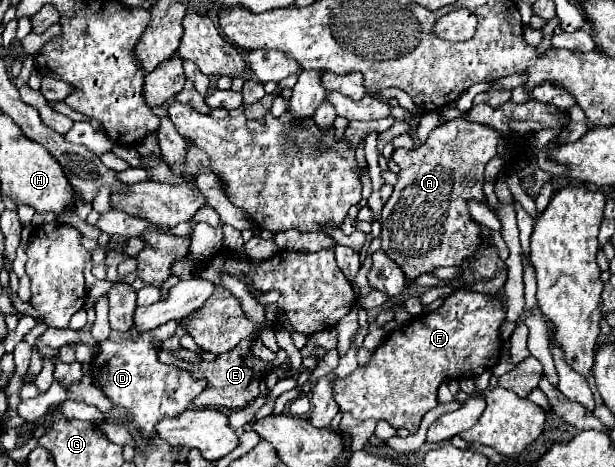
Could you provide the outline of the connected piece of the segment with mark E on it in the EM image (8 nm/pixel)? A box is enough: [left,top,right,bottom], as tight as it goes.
[158,321,269,410]

